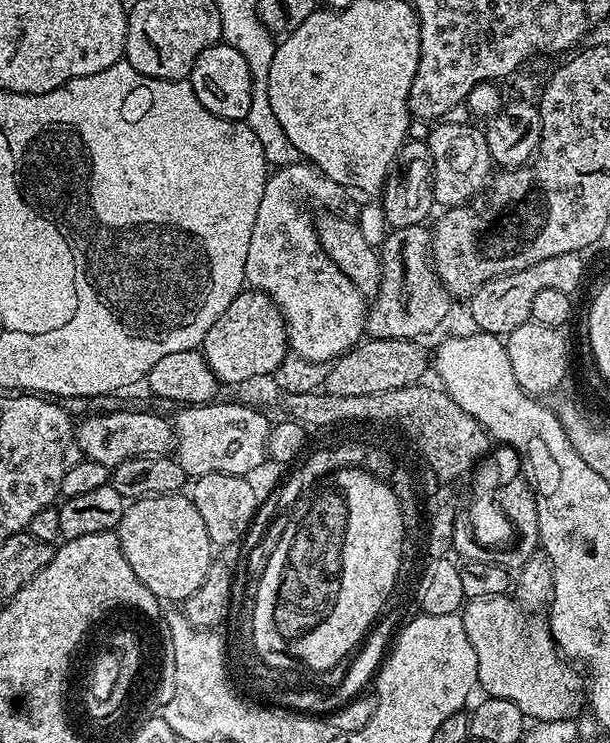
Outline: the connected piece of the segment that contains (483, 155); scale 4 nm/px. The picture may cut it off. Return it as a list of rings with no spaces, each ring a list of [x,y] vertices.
[[[440,122],[435,125],[432,129],[432,133],[429,134],[427,138],[428,149],[430,150],[430,158],[432,159],[432,199],[437,205],[444,204],[445,209],[458,208],[462,204],[467,204],[469,200],[474,199],[474,197],[479,196],[485,188],[488,187],[488,182],[490,177],[494,172],[494,161],[490,150],[486,146],[486,138],[484,137],[483,131],[479,127],[475,128],[472,124],[444,124],[448,122]]]

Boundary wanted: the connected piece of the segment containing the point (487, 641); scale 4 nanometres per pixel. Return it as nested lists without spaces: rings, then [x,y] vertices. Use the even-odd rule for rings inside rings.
[[[505,594],[502,596],[487,596],[486,598],[474,598],[468,600],[462,609],[462,619],[466,626],[466,638],[470,638],[470,646],[474,646],[474,654],[478,658],[478,670],[476,671],[476,678],[479,687],[485,688],[485,693],[488,696],[494,698],[506,698],[506,702],[514,702],[514,706],[518,706],[518,710],[522,710],[522,714],[529,721],[541,721],[541,720],[571,720],[578,717],[580,707],[585,707],[586,704],[586,680],[583,675],[580,676],[575,672],[573,665],[569,663],[567,659],[562,655],[559,648],[556,647],[556,643],[552,641],[552,634],[548,630],[548,625],[543,619],[540,620],[527,620],[525,609],[521,608],[516,603],[515,599],[511,595]]]

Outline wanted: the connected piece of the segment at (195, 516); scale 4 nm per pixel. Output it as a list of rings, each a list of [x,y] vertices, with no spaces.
[[[184,494],[144,496],[131,501],[122,514],[118,529],[122,554],[130,562],[130,570],[156,595],[161,602],[182,602],[202,586],[214,562],[214,546],[198,506]]]

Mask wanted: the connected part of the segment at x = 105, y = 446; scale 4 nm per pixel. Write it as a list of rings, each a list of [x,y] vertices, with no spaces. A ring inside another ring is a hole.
[[[104,412],[76,424],[76,440],[87,459],[102,462],[111,470],[135,456],[159,456],[174,448],[174,424],[152,412]]]

